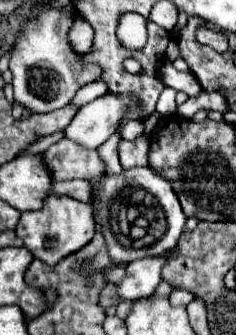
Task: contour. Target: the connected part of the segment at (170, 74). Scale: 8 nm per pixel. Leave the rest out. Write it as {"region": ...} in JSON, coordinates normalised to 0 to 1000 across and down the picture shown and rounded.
{"region":[[[686,185],[678,191],[678,239],[737,263],[737,269],[771,269],[788,275],[797,287],[839,287],[856,275],[847,263],[847,245],[831,245],[831,227],[797,209],[797,215],[754,215],[720,185]]]}

